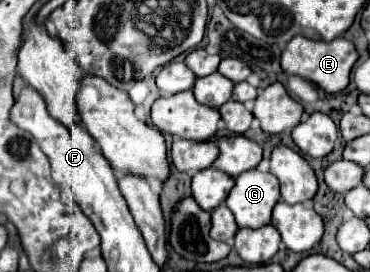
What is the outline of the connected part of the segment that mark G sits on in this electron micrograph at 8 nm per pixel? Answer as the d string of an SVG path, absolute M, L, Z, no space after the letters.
M248 169L234 179L234 187L228 193L226 205L234 213L240 227L258 229L270 223L272 207L280 199L278 179L272 173L260 173L258 169Z

